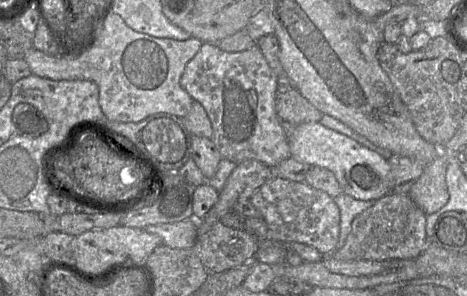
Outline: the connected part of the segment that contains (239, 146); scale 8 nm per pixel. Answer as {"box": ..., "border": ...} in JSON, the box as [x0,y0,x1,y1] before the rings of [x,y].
{"box":[180,42,291,167],"border":[[[204,42],[186,65],[180,83],[193,100],[201,103],[206,110],[213,129],[211,139],[222,158],[236,164],[253,159],[275,167],[291,156],[287,133],[281,126],[275,109],[278,77],[257,45],[245,51],[226,52],[214,43]]]}

